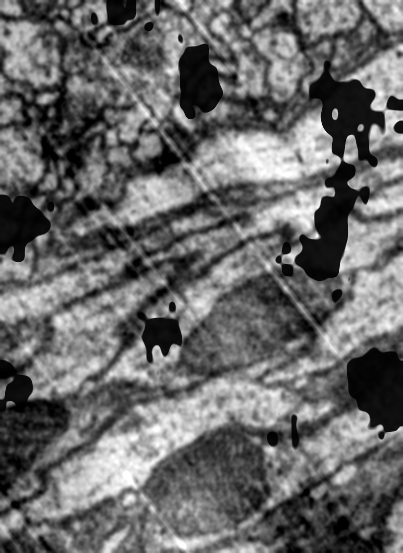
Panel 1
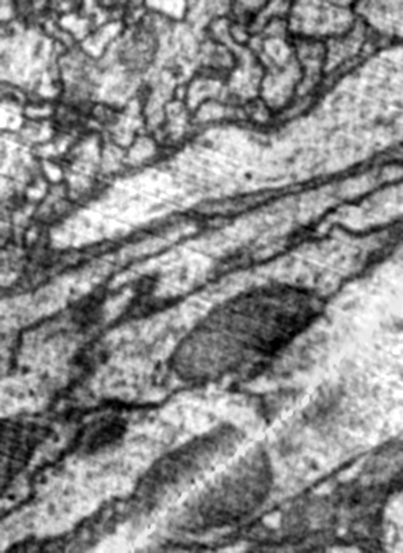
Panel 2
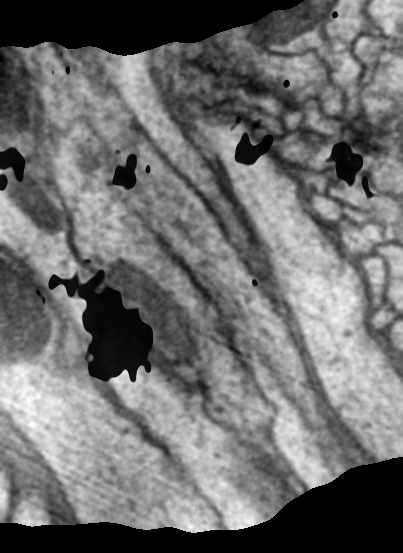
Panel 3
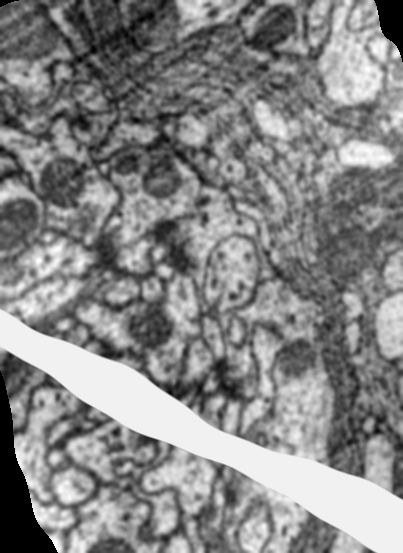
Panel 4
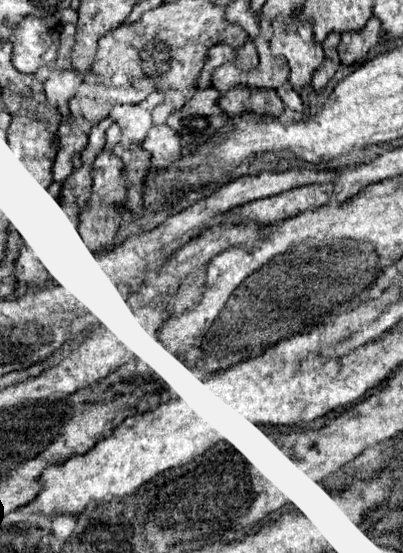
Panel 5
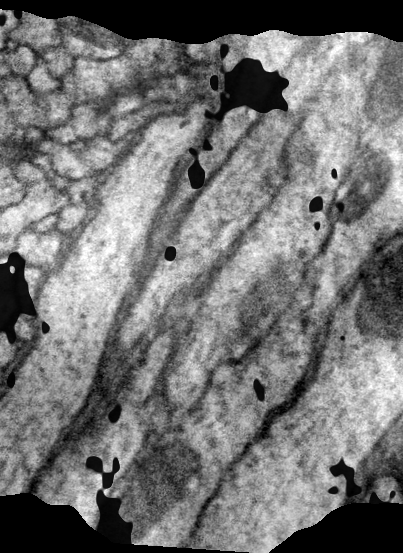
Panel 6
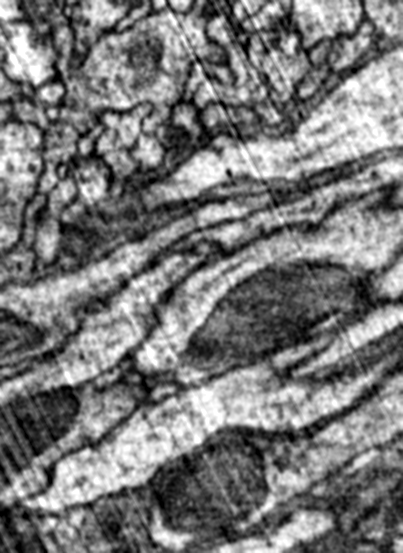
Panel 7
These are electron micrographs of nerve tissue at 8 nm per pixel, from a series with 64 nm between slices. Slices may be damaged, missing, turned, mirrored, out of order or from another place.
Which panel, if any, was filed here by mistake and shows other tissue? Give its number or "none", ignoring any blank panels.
4

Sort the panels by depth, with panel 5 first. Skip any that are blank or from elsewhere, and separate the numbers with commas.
5, 7, 1, 2, 3, 6

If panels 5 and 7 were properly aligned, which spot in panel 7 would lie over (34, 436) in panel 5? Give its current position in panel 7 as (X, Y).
(49, 423)

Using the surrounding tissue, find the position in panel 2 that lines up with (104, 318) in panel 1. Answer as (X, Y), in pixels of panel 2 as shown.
(96, 324)

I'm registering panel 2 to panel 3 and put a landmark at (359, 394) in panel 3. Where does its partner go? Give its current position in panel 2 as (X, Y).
(331, 142)

